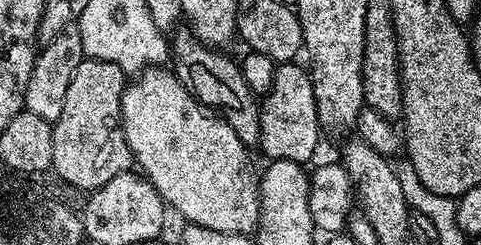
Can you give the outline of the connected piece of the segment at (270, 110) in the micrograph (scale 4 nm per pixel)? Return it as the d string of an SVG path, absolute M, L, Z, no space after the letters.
M282 63L274 70L274 88L260 101L258 115L260 135L258 145L267 153L267 158L279 161L288 159L297 165L305 166L318 149L318 112L316 95L310 82L310 74L298 63Z

